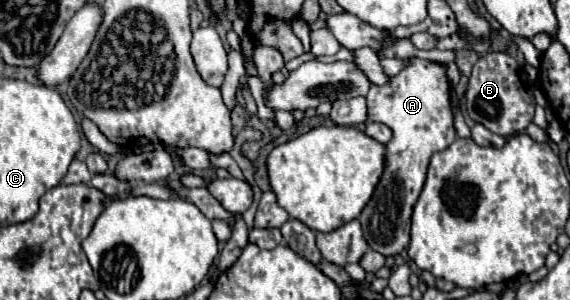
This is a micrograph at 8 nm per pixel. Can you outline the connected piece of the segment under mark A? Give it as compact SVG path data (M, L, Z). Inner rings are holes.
M412 58L410 66L398 76L384 86L372 86L366 96L368 122L382 122L394 132L392 140L386 144L384 176L358 218L366 244L384 258L398 256L410 244L412 208L424 188L430 158L456 140L448 90L450 86L442 64Z

